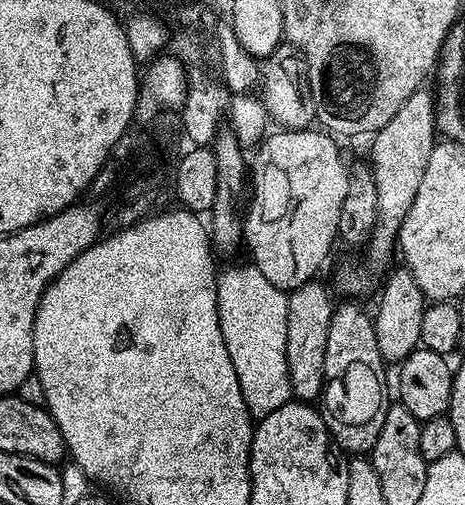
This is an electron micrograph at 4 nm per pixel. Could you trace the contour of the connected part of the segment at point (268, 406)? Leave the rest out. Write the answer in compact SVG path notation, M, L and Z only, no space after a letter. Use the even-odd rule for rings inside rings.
M254 265L247 267L227 267L217 275L217 313L221 321L221 337L225 337L225 349L229 349L229 361L233 361L233 370L237 372L237 381L245 397L252 420L264 419L273 409L292 402L289 365L285 357L287 340L287 297L288 292L277 289Z

